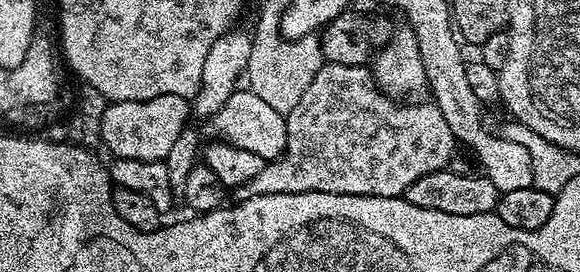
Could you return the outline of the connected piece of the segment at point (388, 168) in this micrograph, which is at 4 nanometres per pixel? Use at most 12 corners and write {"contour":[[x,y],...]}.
{"contour":[[324,64],[286,115],[299,153],[233,190],[406,195],[457,149],[434,101]]}

